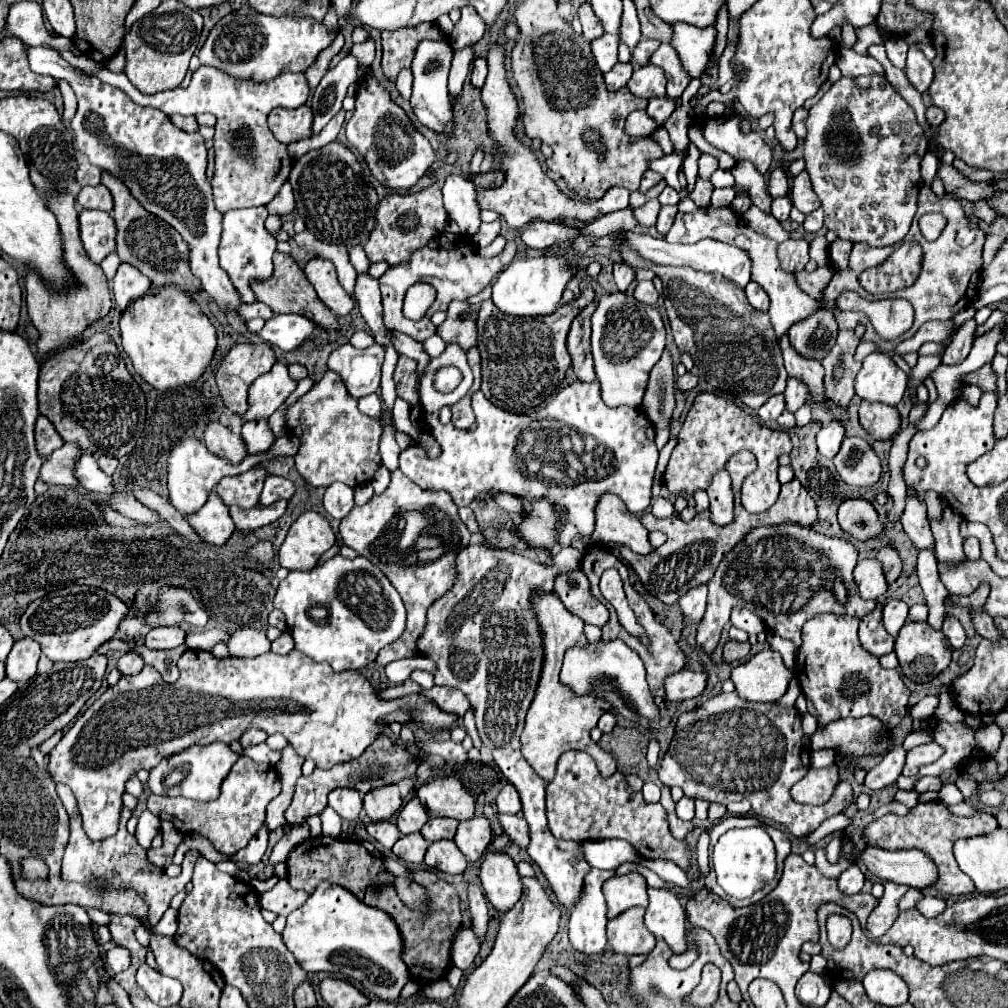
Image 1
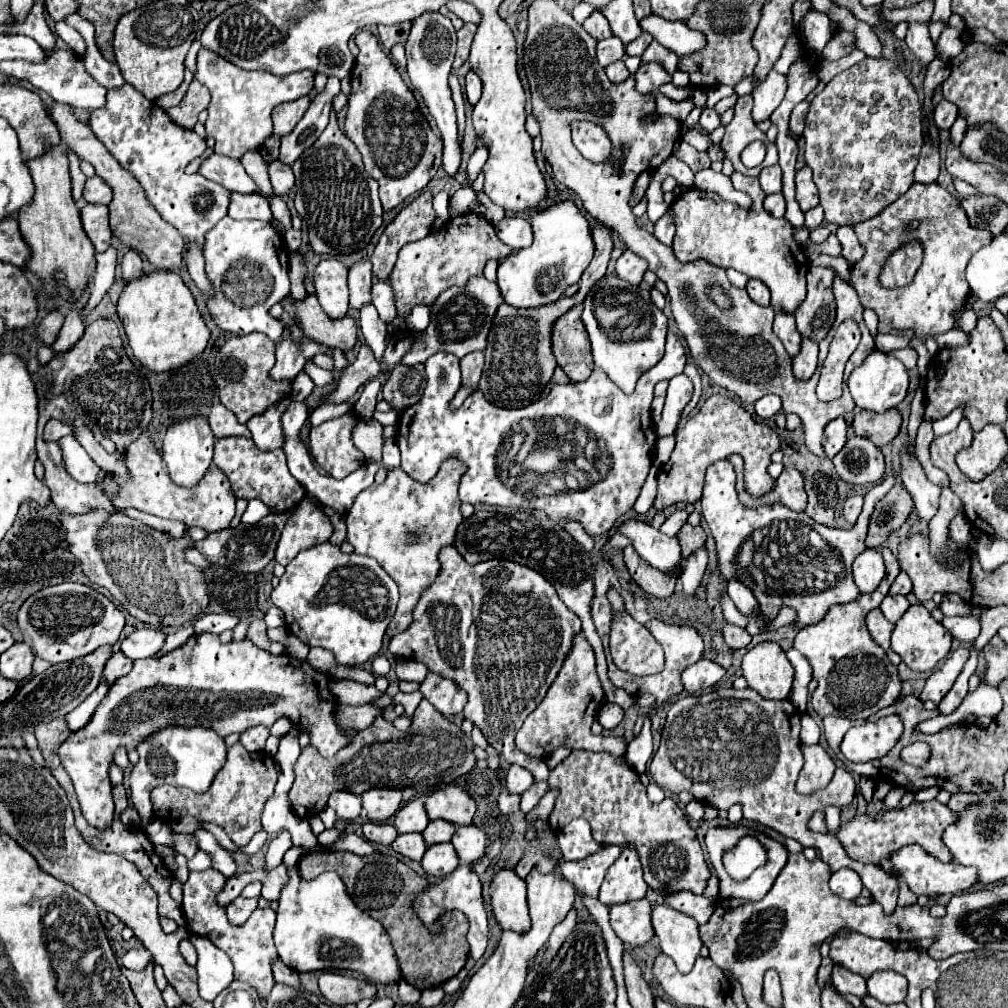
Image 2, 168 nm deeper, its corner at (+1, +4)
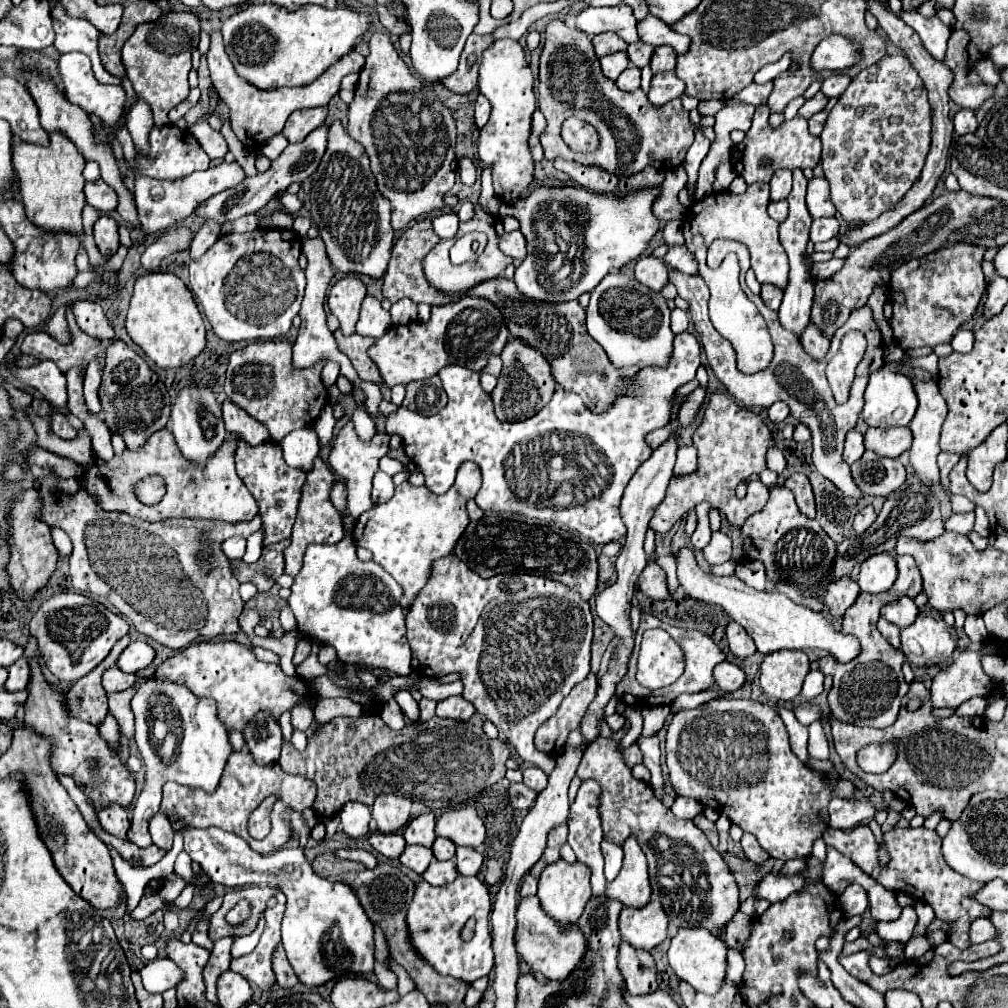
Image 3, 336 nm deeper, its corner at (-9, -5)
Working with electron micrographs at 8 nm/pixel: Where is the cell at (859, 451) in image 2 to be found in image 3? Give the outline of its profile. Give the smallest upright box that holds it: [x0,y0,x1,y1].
[852,451,906,495]

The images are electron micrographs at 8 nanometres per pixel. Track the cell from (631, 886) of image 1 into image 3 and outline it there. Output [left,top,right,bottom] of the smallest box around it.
[606,837,652,907]

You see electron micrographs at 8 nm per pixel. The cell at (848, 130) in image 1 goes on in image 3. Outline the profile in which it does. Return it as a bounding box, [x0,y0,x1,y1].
[822,55,930,225]

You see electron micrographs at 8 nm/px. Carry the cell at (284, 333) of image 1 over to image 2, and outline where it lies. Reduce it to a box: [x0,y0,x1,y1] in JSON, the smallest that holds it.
[204,216,290,342]

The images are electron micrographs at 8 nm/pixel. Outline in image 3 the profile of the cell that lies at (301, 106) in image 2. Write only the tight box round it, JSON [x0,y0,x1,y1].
[282,107,328,143]

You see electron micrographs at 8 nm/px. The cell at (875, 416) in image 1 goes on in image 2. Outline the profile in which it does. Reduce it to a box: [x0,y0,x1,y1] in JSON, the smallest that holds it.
[852,408,902,446]

